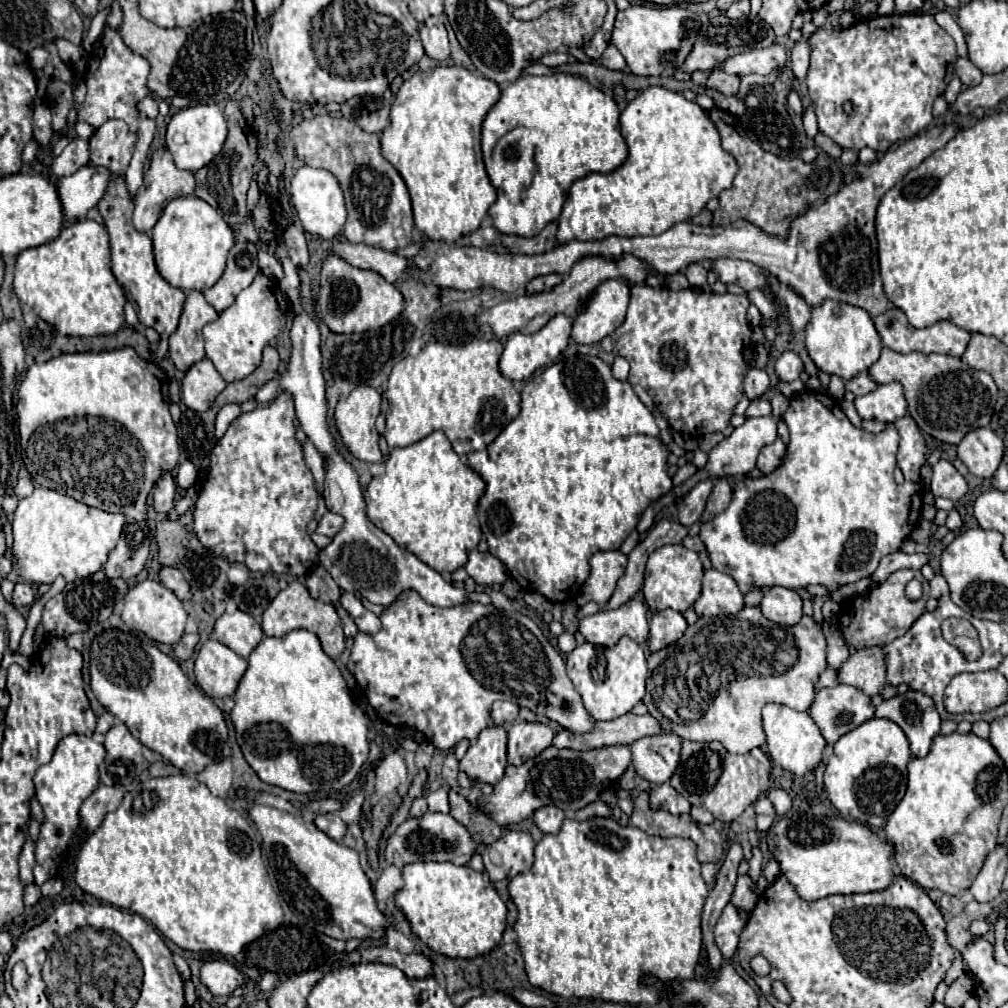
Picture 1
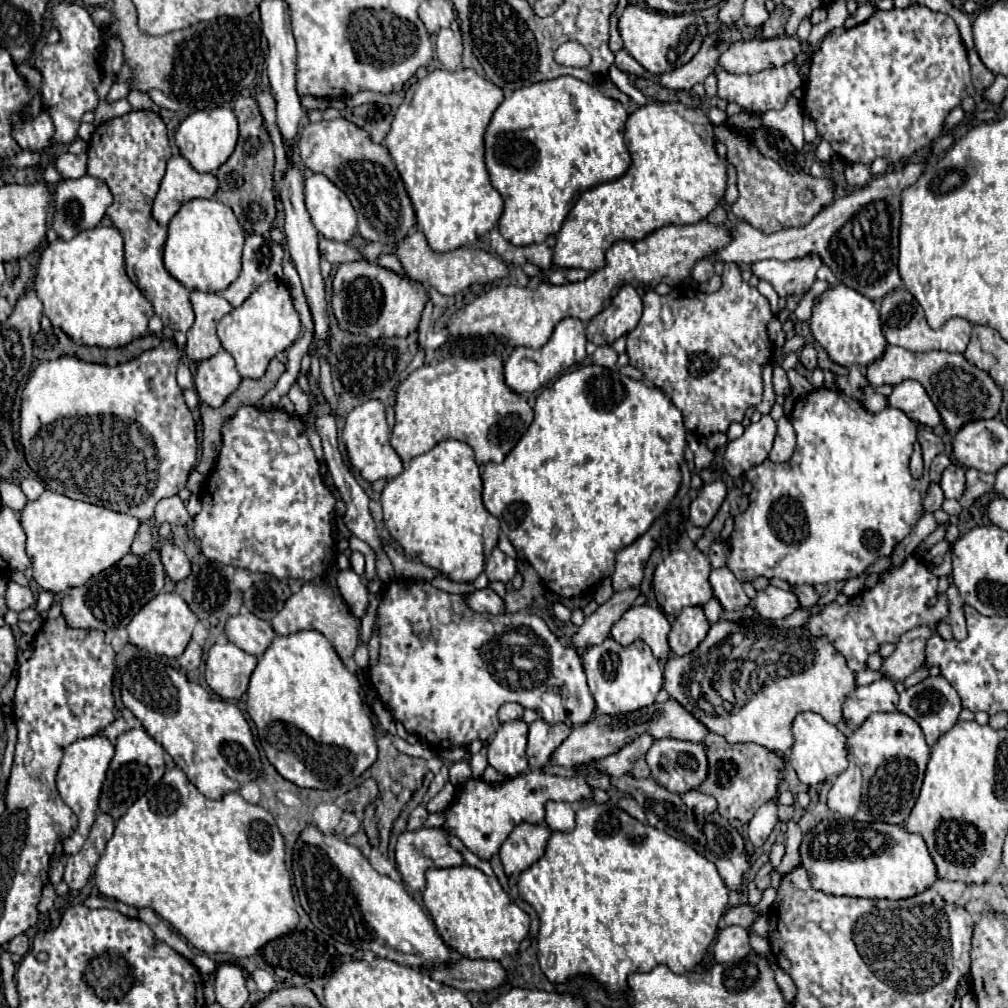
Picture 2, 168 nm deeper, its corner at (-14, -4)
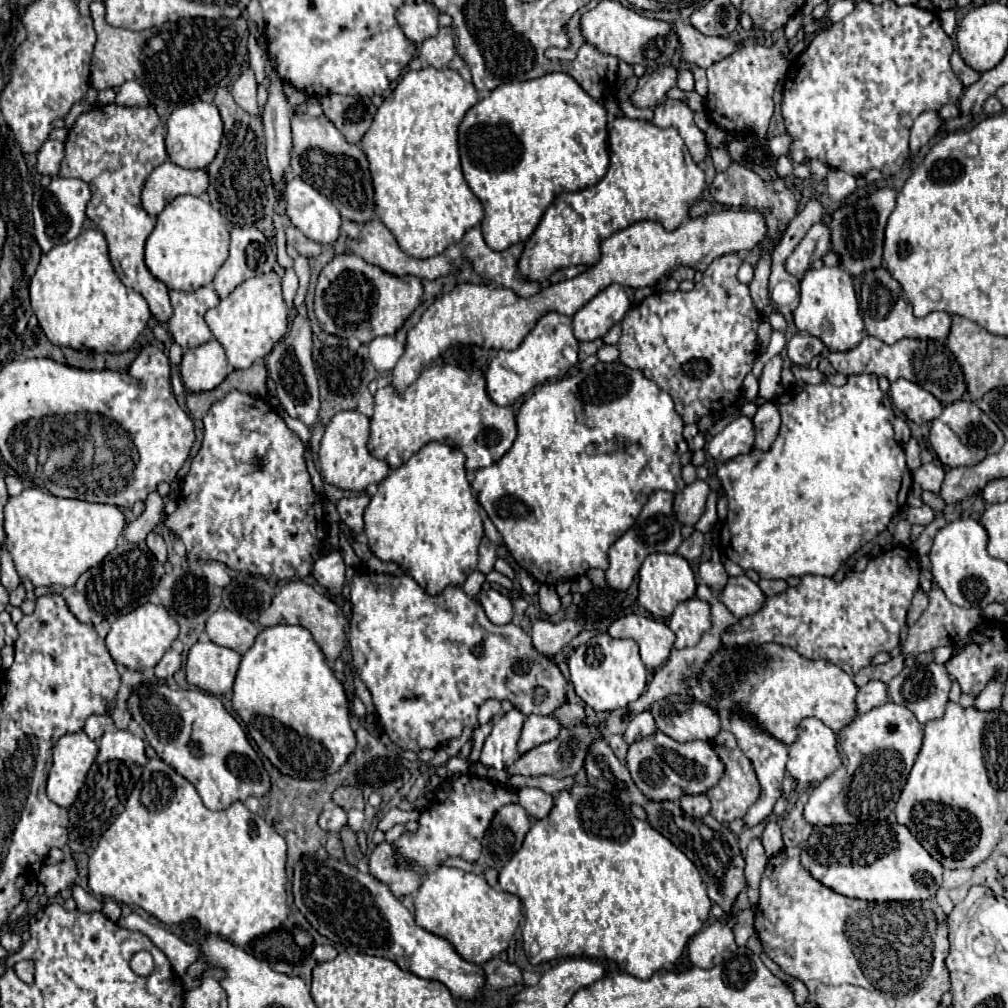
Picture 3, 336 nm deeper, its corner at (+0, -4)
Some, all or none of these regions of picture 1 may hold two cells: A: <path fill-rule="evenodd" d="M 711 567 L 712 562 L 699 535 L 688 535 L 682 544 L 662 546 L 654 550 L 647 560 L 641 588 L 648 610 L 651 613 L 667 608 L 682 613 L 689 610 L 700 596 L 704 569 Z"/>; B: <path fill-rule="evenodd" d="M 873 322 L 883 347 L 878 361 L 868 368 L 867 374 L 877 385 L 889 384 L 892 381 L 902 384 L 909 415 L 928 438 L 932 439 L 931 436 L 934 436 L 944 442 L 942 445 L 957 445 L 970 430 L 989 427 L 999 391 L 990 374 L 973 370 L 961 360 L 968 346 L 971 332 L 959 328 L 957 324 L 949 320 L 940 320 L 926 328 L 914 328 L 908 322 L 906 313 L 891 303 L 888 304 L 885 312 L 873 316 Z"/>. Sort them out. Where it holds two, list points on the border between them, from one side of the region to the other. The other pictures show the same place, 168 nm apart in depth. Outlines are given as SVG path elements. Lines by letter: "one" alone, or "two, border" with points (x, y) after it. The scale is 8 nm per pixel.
A: two, border (682, 544), (697, 554), (701, 565), (705, 568)
B: two, border (883, 346), (899, 353), (936, 352), (960, 358)

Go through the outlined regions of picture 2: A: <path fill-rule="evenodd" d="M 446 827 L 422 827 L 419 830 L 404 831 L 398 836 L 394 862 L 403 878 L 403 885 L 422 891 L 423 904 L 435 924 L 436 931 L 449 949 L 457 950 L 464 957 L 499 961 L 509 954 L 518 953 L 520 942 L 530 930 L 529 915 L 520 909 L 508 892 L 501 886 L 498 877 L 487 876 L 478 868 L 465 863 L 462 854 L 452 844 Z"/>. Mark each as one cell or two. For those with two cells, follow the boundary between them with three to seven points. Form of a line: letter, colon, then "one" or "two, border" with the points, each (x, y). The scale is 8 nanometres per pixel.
A: two, border (464, 863), (451, 867), (430, 867), (424, 873), (425, 883), (422, 891)

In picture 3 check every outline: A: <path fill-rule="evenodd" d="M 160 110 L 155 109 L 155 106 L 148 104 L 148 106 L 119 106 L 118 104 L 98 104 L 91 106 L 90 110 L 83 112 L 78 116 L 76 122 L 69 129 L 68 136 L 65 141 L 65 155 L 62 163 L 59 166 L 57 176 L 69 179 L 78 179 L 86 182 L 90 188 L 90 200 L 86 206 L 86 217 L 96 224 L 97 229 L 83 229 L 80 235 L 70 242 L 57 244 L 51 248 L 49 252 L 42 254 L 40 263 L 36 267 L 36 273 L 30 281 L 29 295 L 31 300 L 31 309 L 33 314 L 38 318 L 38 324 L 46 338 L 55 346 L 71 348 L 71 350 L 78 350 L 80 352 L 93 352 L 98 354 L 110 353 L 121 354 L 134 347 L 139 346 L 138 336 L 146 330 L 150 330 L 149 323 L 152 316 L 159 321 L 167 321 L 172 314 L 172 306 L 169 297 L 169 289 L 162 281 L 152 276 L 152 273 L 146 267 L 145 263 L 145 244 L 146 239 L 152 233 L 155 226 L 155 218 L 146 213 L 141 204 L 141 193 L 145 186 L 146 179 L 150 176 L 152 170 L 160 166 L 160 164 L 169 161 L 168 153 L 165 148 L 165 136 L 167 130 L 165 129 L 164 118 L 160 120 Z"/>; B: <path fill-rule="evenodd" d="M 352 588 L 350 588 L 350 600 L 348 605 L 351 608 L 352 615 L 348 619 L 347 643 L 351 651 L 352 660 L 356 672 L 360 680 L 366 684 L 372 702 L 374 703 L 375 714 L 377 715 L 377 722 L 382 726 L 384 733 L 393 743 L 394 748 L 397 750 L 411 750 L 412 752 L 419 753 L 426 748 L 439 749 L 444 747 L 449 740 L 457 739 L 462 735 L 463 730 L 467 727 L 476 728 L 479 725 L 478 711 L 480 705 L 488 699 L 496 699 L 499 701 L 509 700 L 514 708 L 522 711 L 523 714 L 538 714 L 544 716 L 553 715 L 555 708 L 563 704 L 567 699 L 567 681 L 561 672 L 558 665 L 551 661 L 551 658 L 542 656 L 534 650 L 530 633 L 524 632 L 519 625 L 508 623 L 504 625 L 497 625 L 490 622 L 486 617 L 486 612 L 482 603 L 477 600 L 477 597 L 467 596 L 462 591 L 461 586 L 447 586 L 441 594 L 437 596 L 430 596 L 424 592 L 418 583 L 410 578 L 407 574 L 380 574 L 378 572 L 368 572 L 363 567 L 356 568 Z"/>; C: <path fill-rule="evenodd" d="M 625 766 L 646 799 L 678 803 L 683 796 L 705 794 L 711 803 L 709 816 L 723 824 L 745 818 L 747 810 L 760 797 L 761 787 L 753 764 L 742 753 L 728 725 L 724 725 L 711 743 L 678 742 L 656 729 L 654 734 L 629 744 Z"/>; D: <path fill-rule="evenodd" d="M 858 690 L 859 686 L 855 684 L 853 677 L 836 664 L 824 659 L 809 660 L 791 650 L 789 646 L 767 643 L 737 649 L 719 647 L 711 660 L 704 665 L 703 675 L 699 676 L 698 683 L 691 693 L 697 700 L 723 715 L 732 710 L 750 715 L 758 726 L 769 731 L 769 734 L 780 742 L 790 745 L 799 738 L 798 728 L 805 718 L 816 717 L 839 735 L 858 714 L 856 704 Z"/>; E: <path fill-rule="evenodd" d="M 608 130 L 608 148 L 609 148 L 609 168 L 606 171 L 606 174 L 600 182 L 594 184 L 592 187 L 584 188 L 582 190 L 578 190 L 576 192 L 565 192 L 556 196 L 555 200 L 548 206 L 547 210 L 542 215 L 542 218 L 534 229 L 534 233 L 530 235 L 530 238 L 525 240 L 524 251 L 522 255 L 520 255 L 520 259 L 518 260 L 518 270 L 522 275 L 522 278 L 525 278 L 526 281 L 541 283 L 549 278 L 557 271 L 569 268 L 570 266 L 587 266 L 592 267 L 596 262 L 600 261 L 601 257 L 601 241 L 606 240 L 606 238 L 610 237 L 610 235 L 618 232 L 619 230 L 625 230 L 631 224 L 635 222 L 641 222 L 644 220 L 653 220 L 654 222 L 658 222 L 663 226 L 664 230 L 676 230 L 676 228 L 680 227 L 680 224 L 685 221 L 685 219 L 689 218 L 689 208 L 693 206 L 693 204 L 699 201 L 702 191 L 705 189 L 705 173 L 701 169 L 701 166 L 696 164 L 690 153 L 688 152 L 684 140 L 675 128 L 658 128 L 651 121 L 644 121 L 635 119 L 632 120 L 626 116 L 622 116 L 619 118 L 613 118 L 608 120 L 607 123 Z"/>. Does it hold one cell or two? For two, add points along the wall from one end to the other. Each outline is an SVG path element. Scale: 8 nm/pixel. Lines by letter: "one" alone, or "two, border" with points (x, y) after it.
A: two, border (97, 229), (105, 238), (107, 255), (113, 270), (127, 287), (143, 297), (153, 315)
B: one
C: two, border (711, 743), (724, 765), (724, 773), (705, 793)
D: one
E: one

